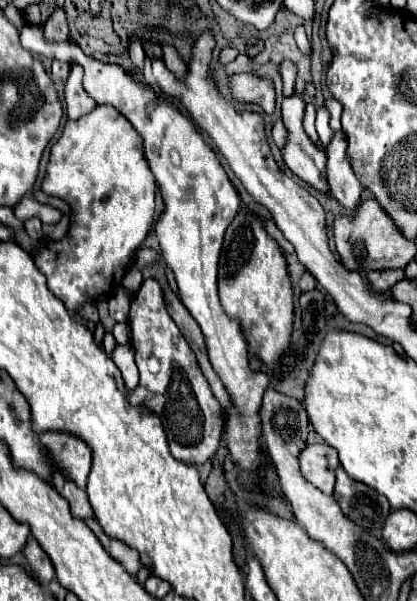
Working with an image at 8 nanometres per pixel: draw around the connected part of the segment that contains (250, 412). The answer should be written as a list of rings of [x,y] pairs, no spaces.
[[[23,26],[21,44],[33,54],[43,54],[47,58],[59,58],[65,62],[79,62],[85,70],[83,88],[97,104],[109,104],[123,114],[137,134],[143,140],[143,152],[149,162],[149,168],[157,180],[157,186],[163,196],[165,210],[155,224],[155,234],[163,252],[167,266],[173,270],[181,302],[197,320],[205,334],[207,352],[213,368],[221,376],[227,392],[233,398],[235,410],[229,412],[223,428],[223,440],[229,446],[229,452],[235,464],[241,468],[239,476],[247,488],[259,486],[255,468],[261,464],[261,446],[259,446],[259,408],[263,392],[269,384],[267,374],[251,372],[247,366],[247,344],[241,334],[239,322],[225,316],[219,296],[217,296],[217,262],[223,244],[227,226],[233,222],[239,210],[239,194],[229,182],[223,166],[219,164],[215,152],[205,142],[203,134],[193,126],[191,120],[183,118],[175,106],[161,100],[157,102],[155,94],[143,84],[135,82],[119,64],[103,64],[95,58],[89,58],[81,48],[65,40],[61,44],[45,44],[41,26]]]

